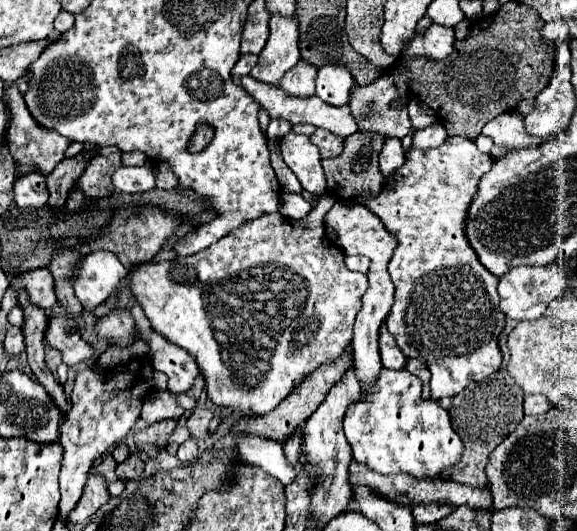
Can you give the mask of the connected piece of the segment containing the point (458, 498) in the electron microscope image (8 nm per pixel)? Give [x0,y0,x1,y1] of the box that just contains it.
[348,459,492,509]

